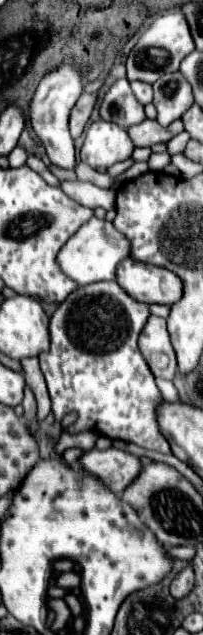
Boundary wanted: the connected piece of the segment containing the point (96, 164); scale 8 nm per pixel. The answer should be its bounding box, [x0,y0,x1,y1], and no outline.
[81,121,133,169]

